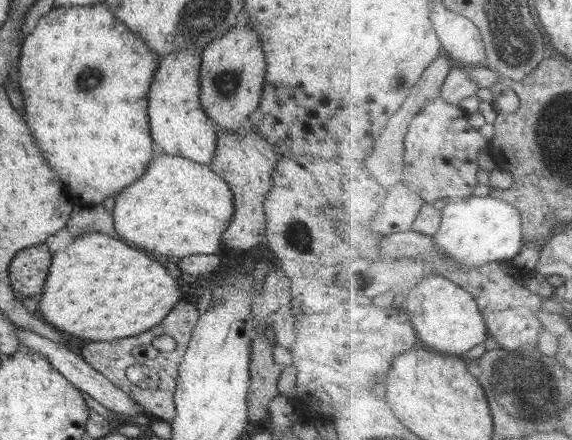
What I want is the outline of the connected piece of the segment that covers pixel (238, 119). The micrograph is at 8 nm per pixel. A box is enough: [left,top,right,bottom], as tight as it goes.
[199,25,265,132]

